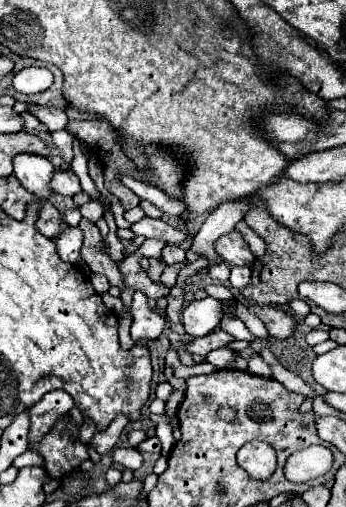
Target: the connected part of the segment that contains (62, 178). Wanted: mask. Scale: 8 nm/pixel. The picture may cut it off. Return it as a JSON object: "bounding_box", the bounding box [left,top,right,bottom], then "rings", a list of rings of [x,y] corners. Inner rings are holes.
{"bounding_box":[52,171,82,195],"rings":[[[56,171],[52,179],[52,189],[60,195],[76,195],[82,191],[80,179],[74,175],[74,171]]]}

